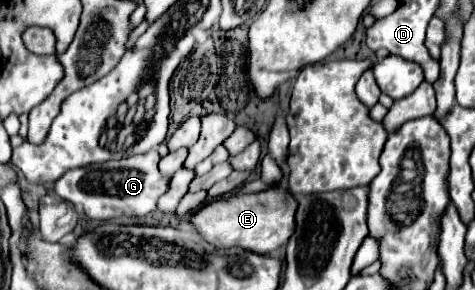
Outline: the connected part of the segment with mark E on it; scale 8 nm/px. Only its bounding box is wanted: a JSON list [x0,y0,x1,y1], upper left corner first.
[190,185,296,255]

